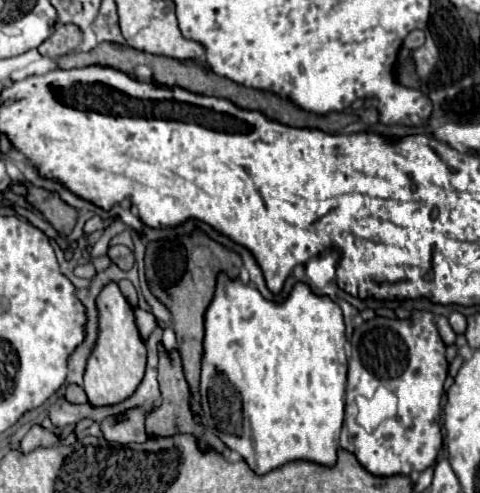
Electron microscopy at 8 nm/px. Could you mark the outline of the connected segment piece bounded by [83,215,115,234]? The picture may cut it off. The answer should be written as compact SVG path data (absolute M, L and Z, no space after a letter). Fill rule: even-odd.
M95 215L91 219L87 220L84 227L83 231L86 234L91 234L91 232L94 232L96 230L101 230L110 225L113 221L115 221L114 218L109 218L109 219L102 219L101 217Z

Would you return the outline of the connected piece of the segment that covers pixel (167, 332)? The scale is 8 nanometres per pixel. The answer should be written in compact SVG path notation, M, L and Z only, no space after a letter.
M167 325L163 331L162 343L167 353L171 353L177 345L175 332L171 325Z

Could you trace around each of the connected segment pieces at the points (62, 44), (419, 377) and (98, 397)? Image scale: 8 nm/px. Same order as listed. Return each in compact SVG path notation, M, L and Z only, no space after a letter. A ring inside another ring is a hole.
M63 25L57 27L55 33L39 45L41 55L63 55L67 53L67 49L75 49L81 41L81 33L77 31L75 25Z
M413 311L411 319L383 319L375 317L373 321L365 321L355 327L351 337L351 359L349 359L349 375L347 375L347 397L345 397L345 425L349 431L349 441L355 445L357 461L377 477L393 477L393 475L411 475L421 473L435 465L439 449L441 449L441 431L439 431L439 413L443 399L443 383L447 379L447 359L445 359L445 343L441 341L437 327L433 325L433 315L425 311ZM379 385L385 385L391 393L399 397L399 413L387 423L379 425L373 433L367 433L363 427L355 423L355 397L357 395L373 395Z
M109 283L101 291L101 295L97 297L97 307L99 307L99 339L85 369L83 389L93 407L105 407L105 405L121 403L129 399L133 391L137 391L145 375L147 349L137 331L133 309L127 303L127 299L121 295L117 283Z

